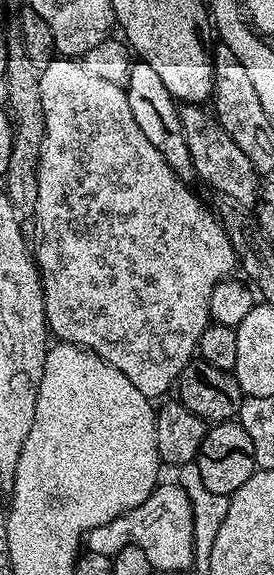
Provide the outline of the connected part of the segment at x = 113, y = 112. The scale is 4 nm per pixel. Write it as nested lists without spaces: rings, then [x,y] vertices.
[[[55,57],[45,67],[40,68],[39,97],[43,97],[43,117],[45,118],[45,136],[39,153],[37,166],[37,223],[41,226],[41,240],[35,243],[35,262],[41,273],[41,285],[45,289],[45,322],[49,325],[52,338],[62,343],[74,343],[77,347],[86,347],[94,351],[103,361],[107,361],[139,393],[156,400],[165,390],[176,384],[183,369],[198,354],[201,334],[209,326],[211,293],[215,285],[234,274],[238,266],[237,254],[221,227],[221,220],[212,210],[209,211],[197,200],[190,184],[185,183],[171,169],[160,155],[159,150],[147,141],[146,134],[139,129],[135,117],[131,117],[131,105],[127,105],[125,88],[115,85],[103,77],[92,74],[84,62],[73,57]]]

